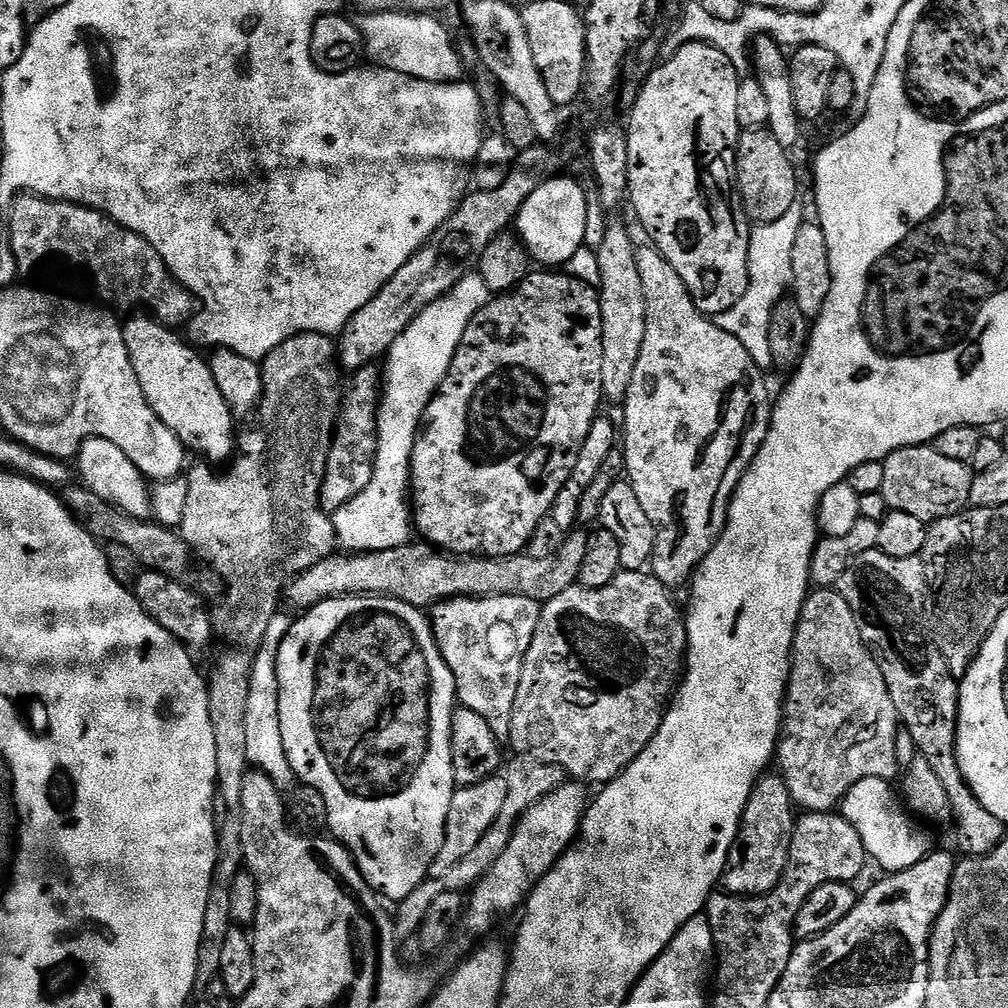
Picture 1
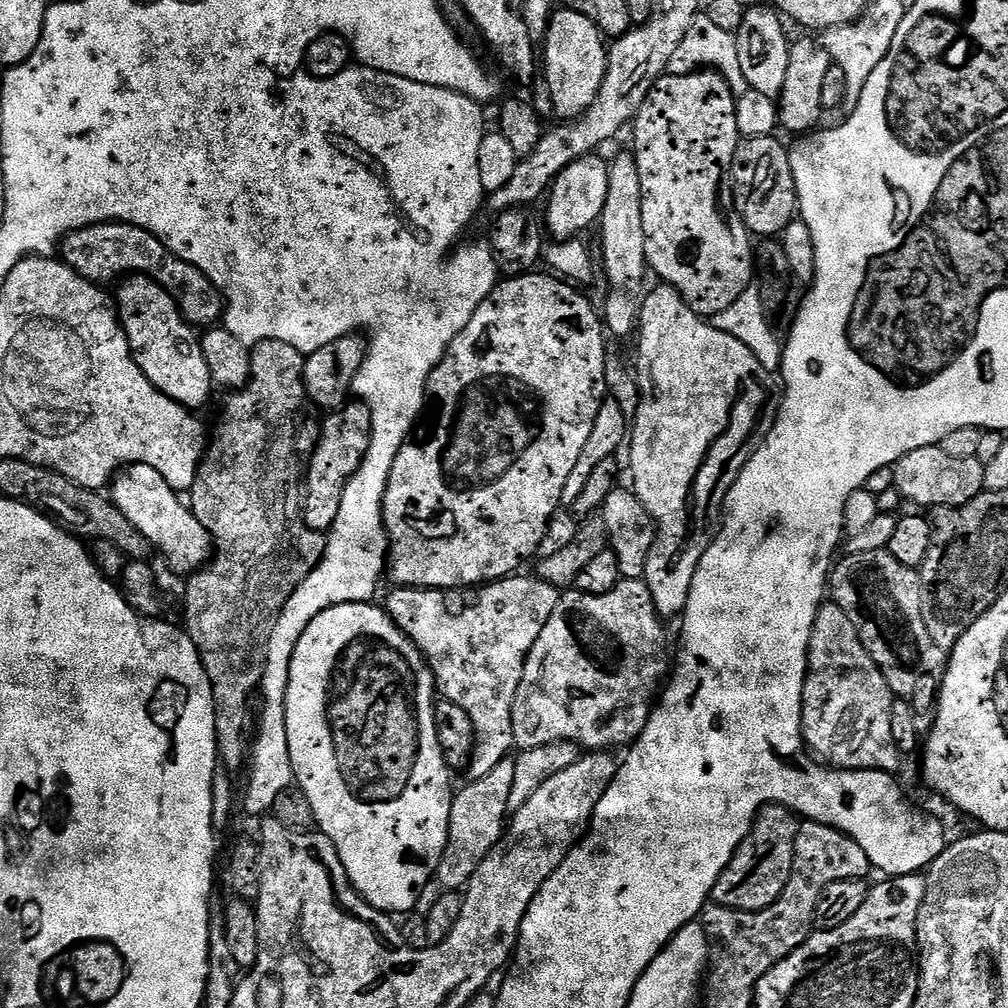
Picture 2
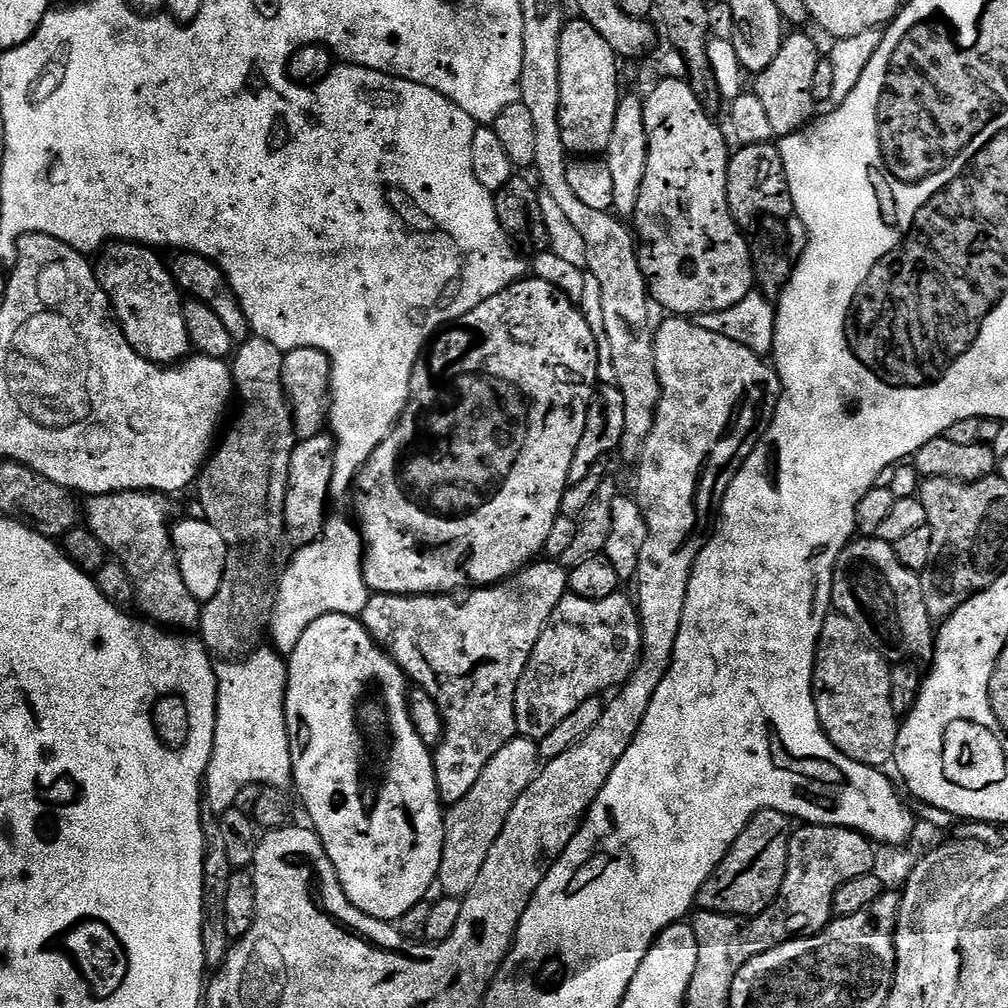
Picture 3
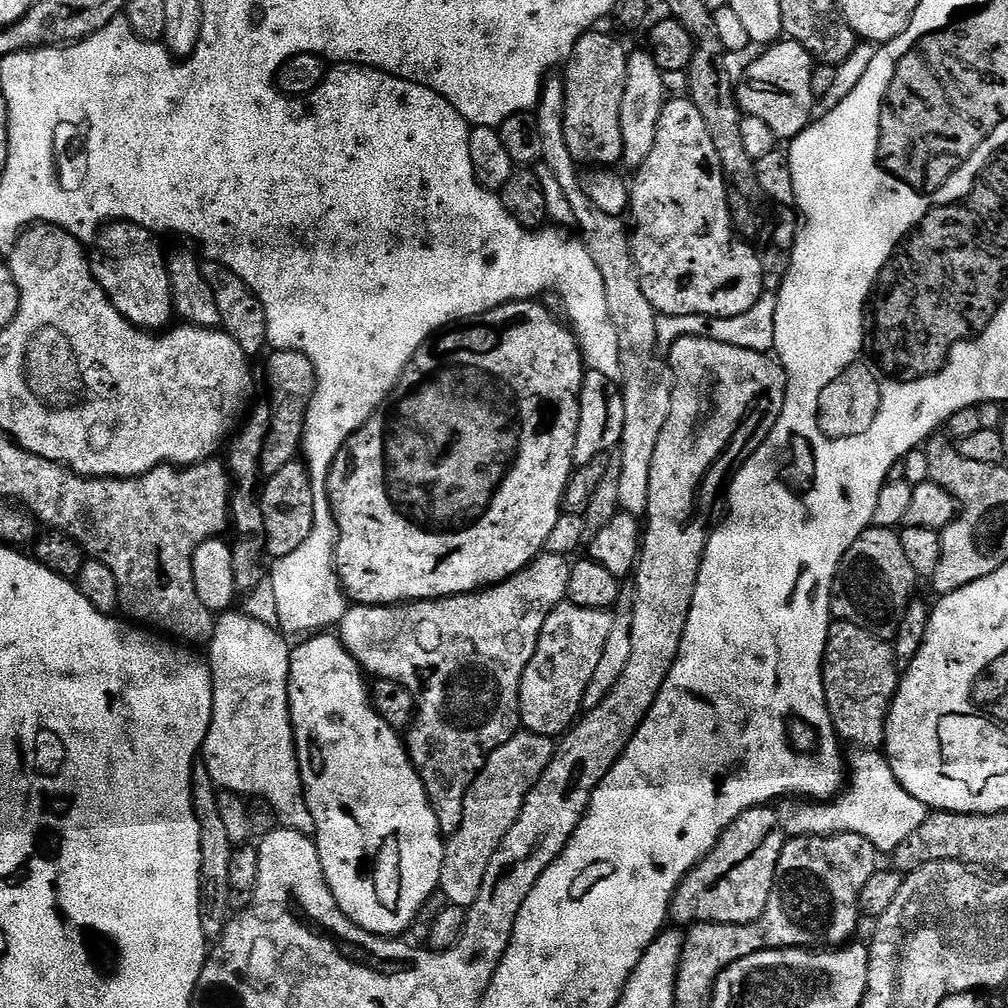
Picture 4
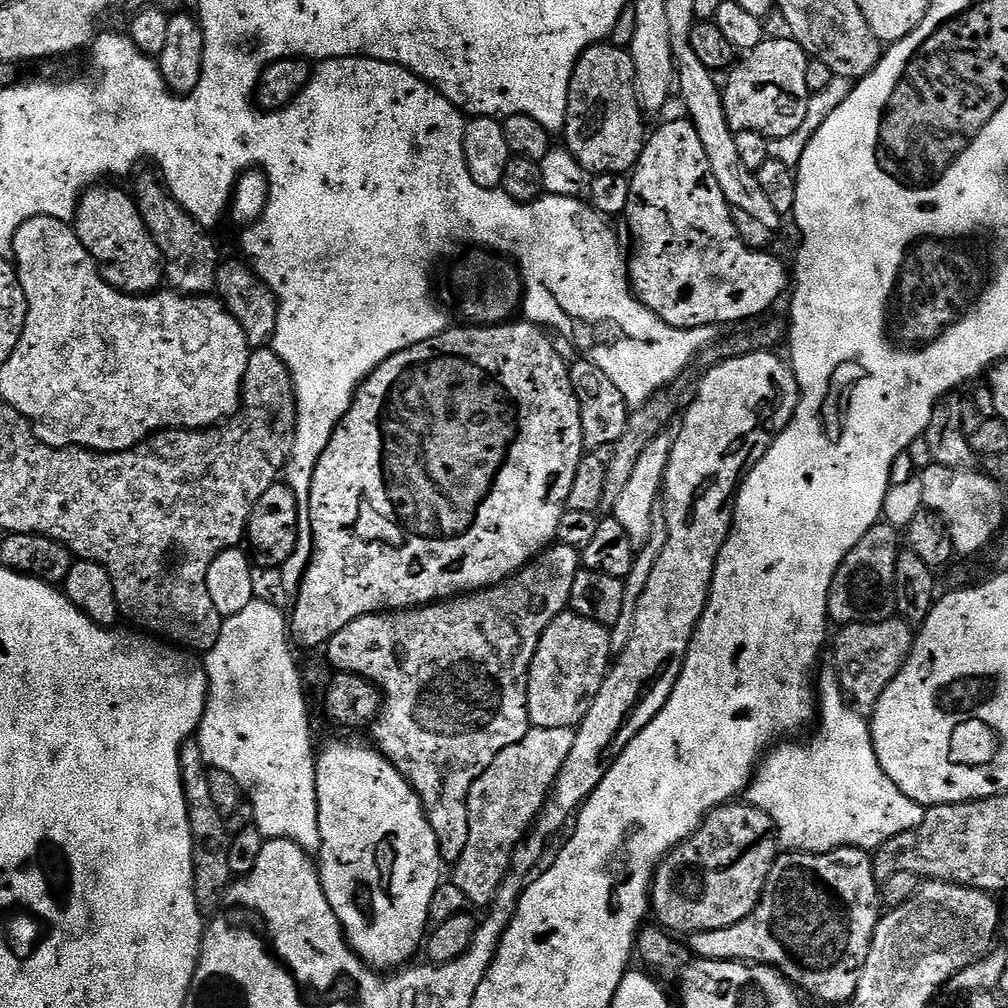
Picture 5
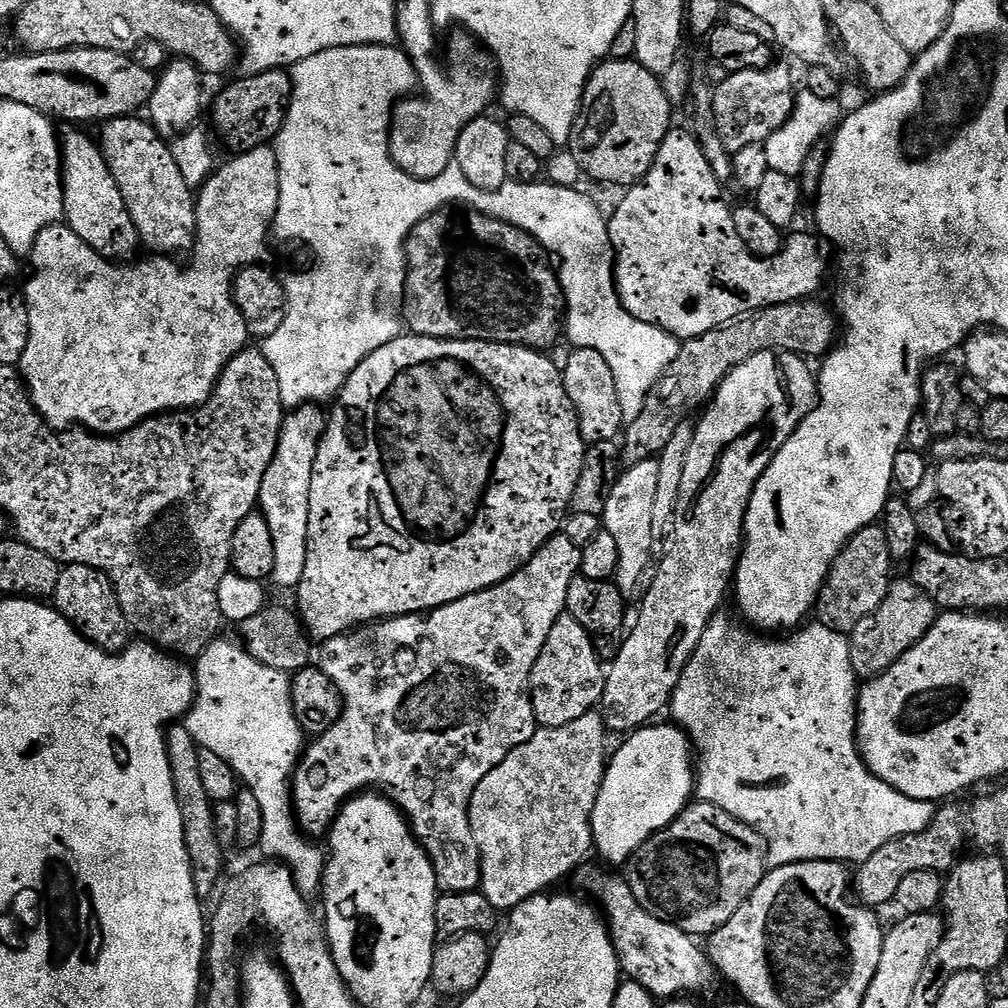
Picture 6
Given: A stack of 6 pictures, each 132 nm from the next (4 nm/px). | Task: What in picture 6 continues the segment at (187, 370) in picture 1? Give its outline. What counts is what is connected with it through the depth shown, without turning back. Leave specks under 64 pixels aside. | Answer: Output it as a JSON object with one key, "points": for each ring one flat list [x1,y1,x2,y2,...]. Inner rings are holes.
{"points":[[68,130,59,141,60,163,64,182,64,220,68,227,93,248,99,256,113,262,124,262,137,255,136,247,142,241,126,202,122,202,122,190,114,182,114,174,106,166,99,143,87,136,84,130]]}

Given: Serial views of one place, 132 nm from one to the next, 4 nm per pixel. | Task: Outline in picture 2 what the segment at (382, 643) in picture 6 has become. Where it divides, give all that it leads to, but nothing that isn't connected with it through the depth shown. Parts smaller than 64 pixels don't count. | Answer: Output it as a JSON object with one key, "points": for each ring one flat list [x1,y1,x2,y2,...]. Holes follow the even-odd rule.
{"points":[[513,574,503,580,485,583,479,589,481,592,476,604,462,609,461,612,451,612,444,601,445,593,430,588,393,587,393,592,388,596,388,604,386,603,388,617,413,640,416,649,424,655,439,695,454,702,454,706,462,706,462,710,470,714,474,743,466,769,469,781,486,778,486,774,490,774,490,770,494,770,498,762,509,759,514,748,512,707,518,694,518,686,522,682,524,663,534,642,538,642,538,634,542,634,542,626,550,622,550,614,554,614,554,606,558,606,562,595,561,589,540,579,539,575,520,575]]}

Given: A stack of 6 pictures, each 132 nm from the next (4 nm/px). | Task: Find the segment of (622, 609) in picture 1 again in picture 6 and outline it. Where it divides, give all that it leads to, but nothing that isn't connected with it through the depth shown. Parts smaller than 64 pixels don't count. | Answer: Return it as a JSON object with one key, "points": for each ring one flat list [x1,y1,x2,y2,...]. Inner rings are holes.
{"points":[[567,614,560,616,546,637,546,646,542,646,542,654,538,654,532,671,532,709,537,725,542,728,566,726,593,711,603,701,605,675,605,661,596,653,582,622]]}

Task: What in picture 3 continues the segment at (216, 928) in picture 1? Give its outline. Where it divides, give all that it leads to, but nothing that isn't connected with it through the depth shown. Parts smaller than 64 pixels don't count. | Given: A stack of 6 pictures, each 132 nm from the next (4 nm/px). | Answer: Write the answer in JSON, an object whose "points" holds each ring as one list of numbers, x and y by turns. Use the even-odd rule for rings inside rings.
{"points":[[253,335,235,349,230,364,232,382,235,395,244,405,232,424,232,433,219,441,198,477,203,519,212,524,222,538,226,538,228,547,222,586,218,586,218,594,214,594,214,598,201,607,198,636,209,653,224,662,248,656,265,643,276,609,276,591,280,589,280,577,286,567,284,511,290,482,290,462,298,441,296,419,292,416,292,407,288,405,288,396,284,393,283,362,284,353,264,336]]}

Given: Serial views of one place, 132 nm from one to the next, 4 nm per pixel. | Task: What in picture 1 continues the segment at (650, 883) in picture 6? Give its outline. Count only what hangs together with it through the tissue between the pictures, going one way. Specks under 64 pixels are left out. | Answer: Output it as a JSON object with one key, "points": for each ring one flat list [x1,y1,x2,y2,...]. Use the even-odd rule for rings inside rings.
{"points":[[779,774,761,776,750,794,736,841,728,855,728,865,724,867,723,891,731,896,764,896,774,890,786,870,797,819,784,777]]}

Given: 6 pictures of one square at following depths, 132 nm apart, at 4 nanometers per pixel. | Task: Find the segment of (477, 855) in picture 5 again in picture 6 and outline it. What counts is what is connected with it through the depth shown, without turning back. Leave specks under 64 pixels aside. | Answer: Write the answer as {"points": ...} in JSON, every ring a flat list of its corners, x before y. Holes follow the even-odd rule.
{"points":[[596,710,582,714,582,718,570,722,566,726,558,726,557,728,537,727,535,734,530,738,530,742,510,750,510,754,506,754,506,758,502,758,502,762,498,762,498,766,494,766,494,770,490,770,490,774,486,774,486,778,482,778,482,782,478,782,478,786,470,798,468,813,470,814,470,826,474,830,474,838,478,842,478,850,480,851,479,891,488,899,490,906,494,906,498,910,504,910,504,908,511,910,532,896,547,893,551,889,548,888,551,884,556,884,563,876,570,875,587,858,588,851,590,853,593,851,592,815,594,814,594,806,598,802,598,794,604,781,604,775,610,763,608,736,610,737,610,729,603,715]]}

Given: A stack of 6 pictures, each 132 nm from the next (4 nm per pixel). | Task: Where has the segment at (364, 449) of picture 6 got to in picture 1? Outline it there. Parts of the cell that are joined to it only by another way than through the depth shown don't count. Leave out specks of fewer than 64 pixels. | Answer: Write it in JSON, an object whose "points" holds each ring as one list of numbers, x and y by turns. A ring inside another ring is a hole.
{"points":[[536,270,529,274,513,292,506,292,497,295,488,301,486,306,482,306,482,310,478,310,478,314,474,314,474,318,470,322,470,326,466,326,466,334,462,334,462,342,458,346,458,350,452,359,452,368,446,374,446,378,440,384,440,389,432,395,432,400,428,404,428,408,424,411,422,427,416,438,416,446,412,451,412,478,410,481,410,507,414,517,414,528,417,533,420,532,427,543,435,546,437,549,443,550,453,556,470,556,473,558,491,558,494,556,518,556,521,555,528,547,528,539,534,534,534,530,538,530,538,522,542,522,551,513,554,498,558,498,558,490,562,490,562,486,570,478,570,474,574,470,574,462,578,462,578,450,582,450,582,442,586,442,586,434,590,434,590,426,596,420,598,413,601,411,600,404,604,400,604,391,602,390,602,310,600,309,600,294,595,287,588,285,584,281,580,281,576,277,567,274,561,274,556,270]]}

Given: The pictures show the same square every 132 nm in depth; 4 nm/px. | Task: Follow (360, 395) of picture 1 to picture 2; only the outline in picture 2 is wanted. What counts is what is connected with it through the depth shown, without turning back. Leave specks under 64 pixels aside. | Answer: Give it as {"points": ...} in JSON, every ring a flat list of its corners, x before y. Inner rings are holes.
{"points":[[362,402,352,403,345,403,344,407,329,411,325,415,328,417,323,417,320,425,320,441,314,450,312,459,308,461,308,470,302,485,304,521,310,530,321,534,327,533,334,526,334,522,338,518,338,510,342,506,342,494,346,490,350,478,354,478,358,466,362,466,364,459,372,451,372,445,370,444,370,438,372,437,372,415,370,410]]}

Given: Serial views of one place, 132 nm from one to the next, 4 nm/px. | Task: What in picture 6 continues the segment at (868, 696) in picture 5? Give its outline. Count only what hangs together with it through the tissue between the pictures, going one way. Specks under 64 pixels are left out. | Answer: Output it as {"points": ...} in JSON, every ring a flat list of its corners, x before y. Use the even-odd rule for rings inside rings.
{"points":[[897,579,889,584,888,593,874,614,862,618,850,633,850,662,857,677,875,678,896,660,901,660,936,623,938,609,926,593,911,579]]}

